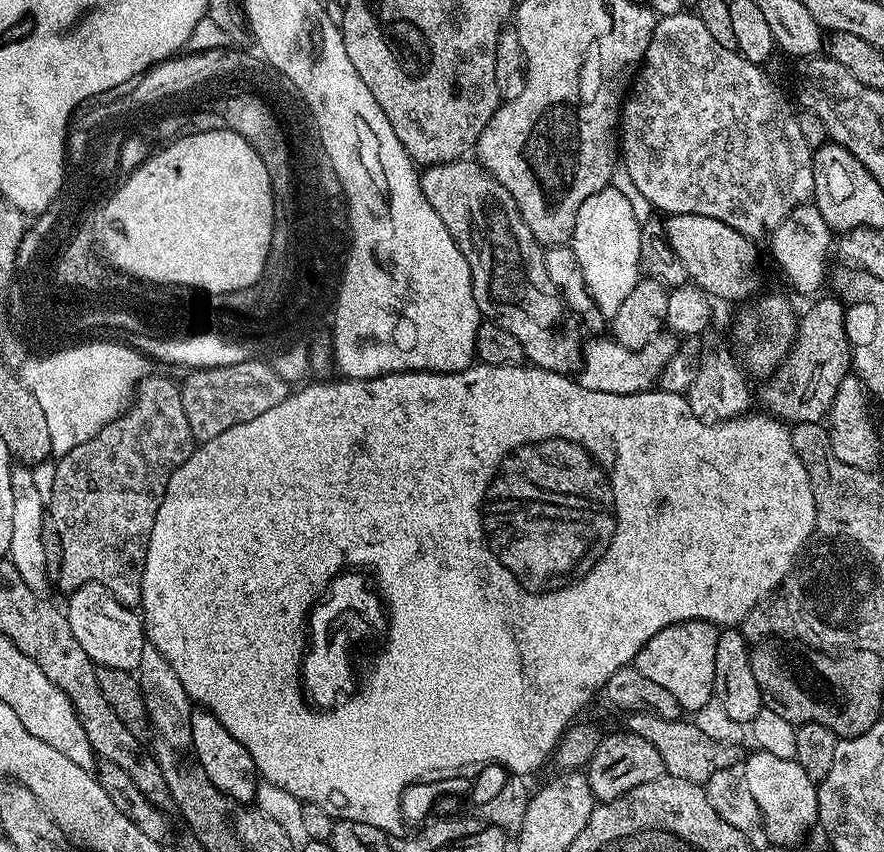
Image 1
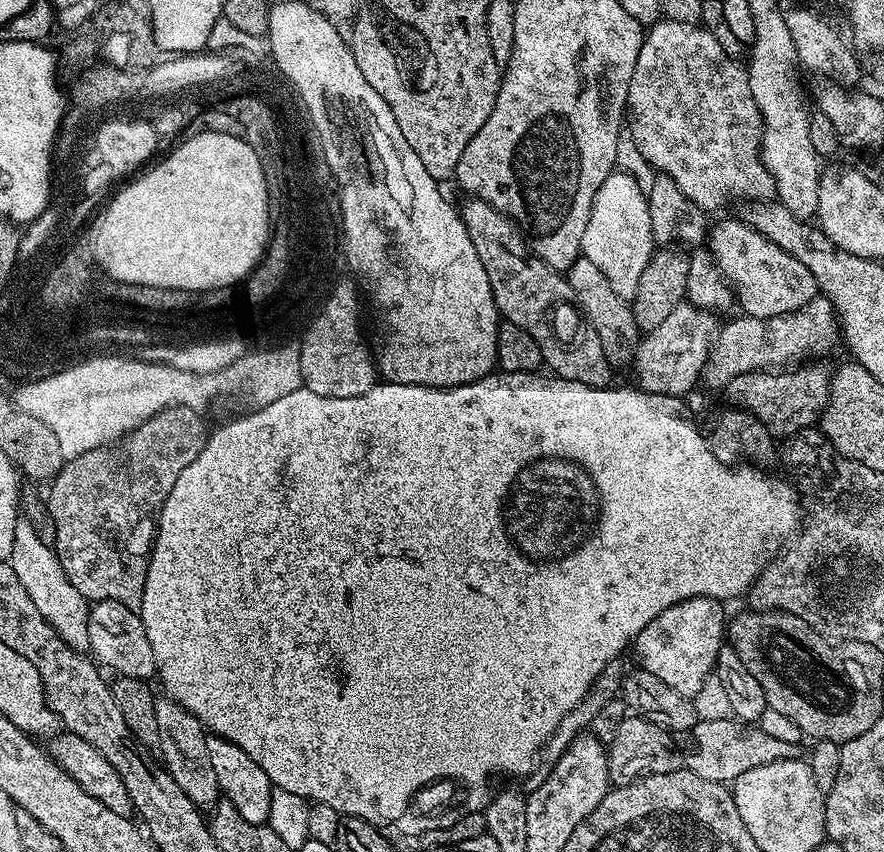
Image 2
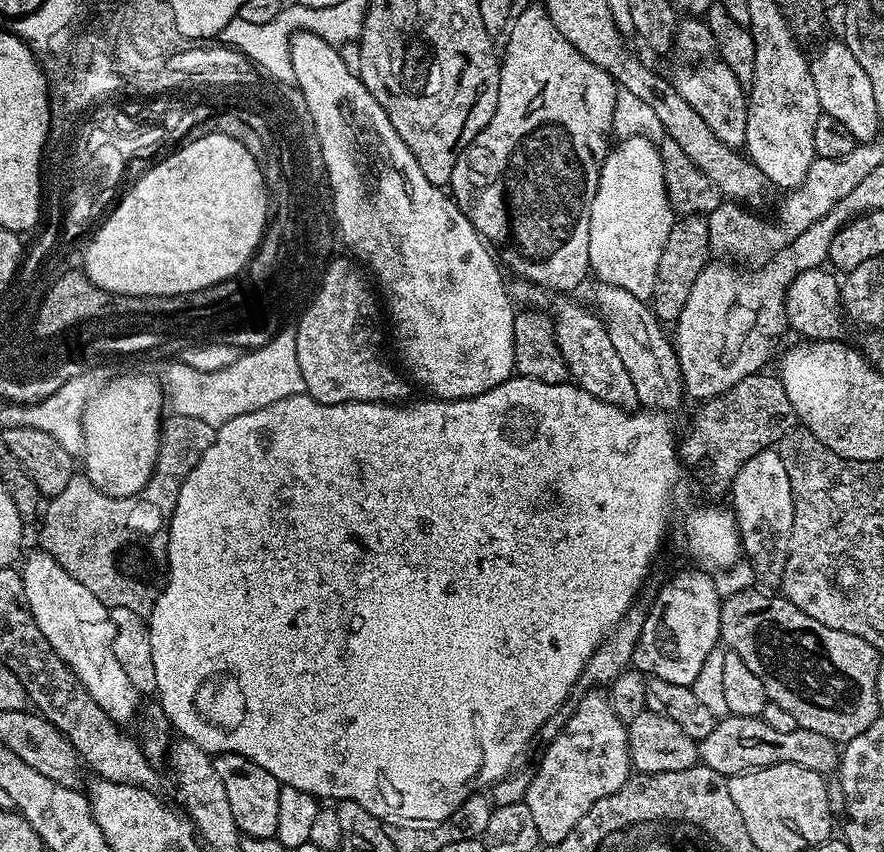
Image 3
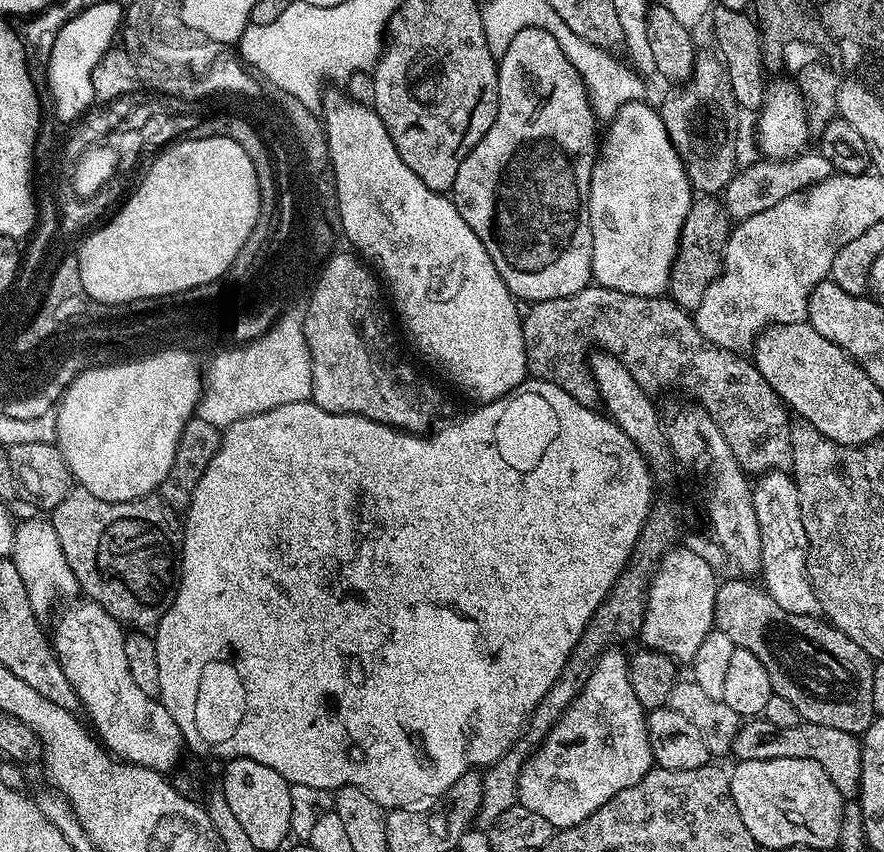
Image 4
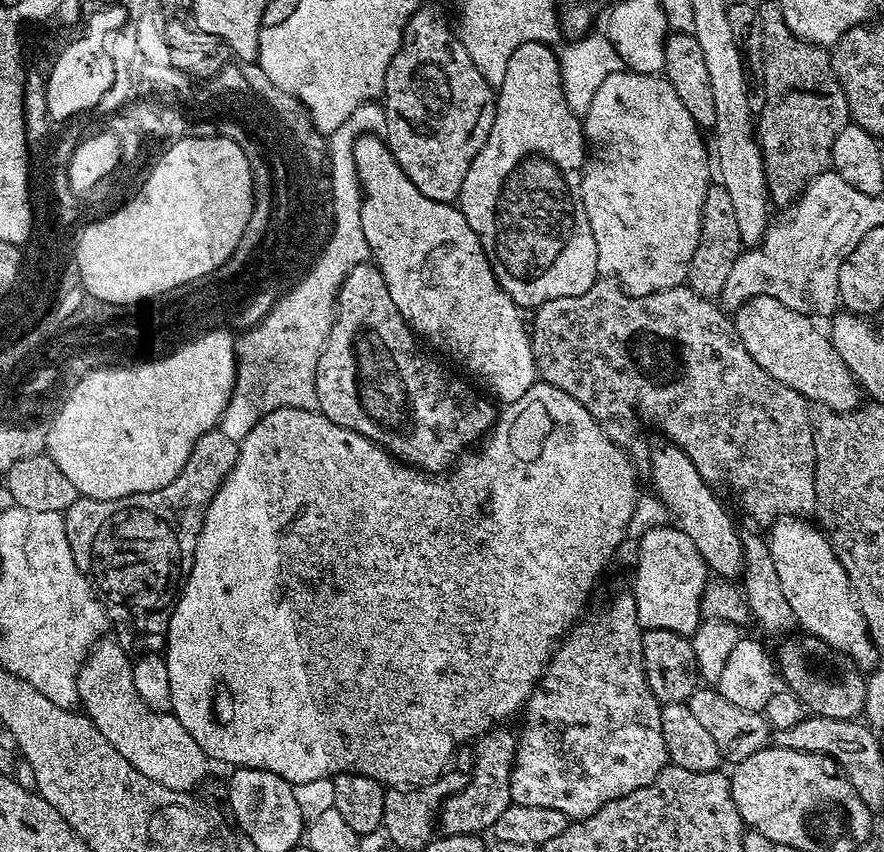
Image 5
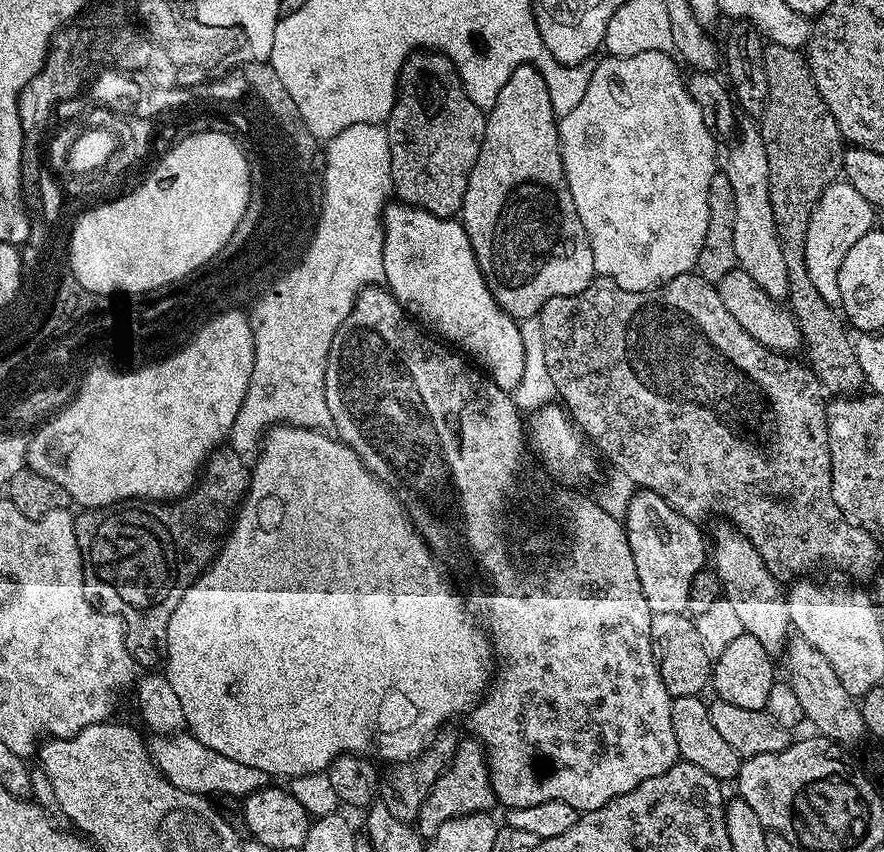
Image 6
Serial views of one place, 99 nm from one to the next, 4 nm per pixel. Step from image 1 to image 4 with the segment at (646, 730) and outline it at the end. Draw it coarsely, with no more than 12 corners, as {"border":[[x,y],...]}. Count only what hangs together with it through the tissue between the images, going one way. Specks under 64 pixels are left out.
{"border":[[763,718],[741,723],[731,755],[818,762],[845,801],[860,794],[853,733]]}

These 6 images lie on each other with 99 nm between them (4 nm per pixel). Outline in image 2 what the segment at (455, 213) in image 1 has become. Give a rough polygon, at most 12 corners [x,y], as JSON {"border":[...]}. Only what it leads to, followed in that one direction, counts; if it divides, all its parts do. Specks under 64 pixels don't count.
{"border":[[494,206],[458,211],[496,310],[553,377],[591,388],[614,365],[557,269]]}

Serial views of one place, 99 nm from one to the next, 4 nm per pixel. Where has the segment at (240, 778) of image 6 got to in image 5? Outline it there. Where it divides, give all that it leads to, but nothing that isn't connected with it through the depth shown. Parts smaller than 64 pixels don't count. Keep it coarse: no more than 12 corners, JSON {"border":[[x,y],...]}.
{"border":[[101,639],[79,707],[138,774],[191,793],[210,757],[134,690],[129,653]]}

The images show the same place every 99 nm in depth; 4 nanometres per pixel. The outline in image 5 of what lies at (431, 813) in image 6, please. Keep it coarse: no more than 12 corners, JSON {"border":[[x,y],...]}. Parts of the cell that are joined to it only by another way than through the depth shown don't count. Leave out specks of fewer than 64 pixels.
{"border":[[518,736],[476,737],[472,781],[440,807],[443,835],[487,833],[513,804]]}

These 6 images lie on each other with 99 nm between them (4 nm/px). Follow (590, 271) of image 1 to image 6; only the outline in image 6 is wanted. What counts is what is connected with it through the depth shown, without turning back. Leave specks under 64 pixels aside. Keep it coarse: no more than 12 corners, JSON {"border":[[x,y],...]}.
{"border":[[667,52],[559,117],[596,276],[692,272],[718,170]]}

